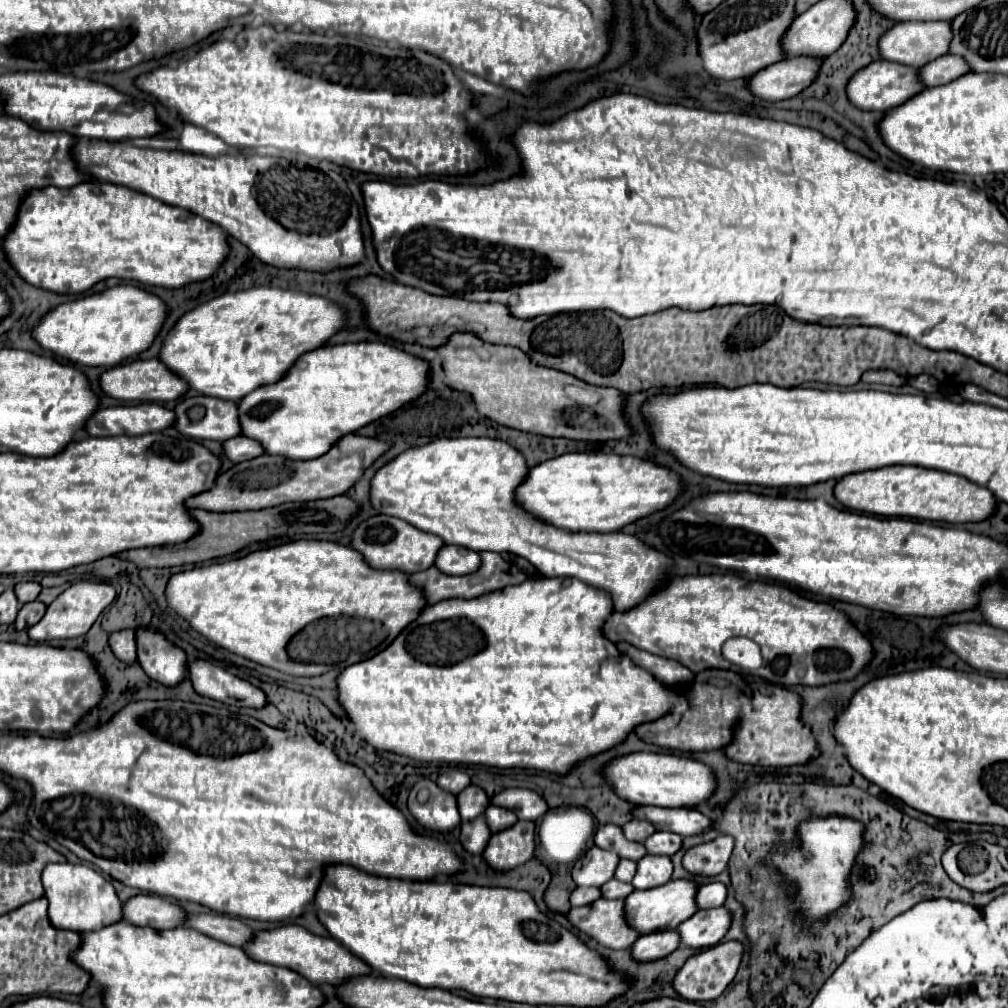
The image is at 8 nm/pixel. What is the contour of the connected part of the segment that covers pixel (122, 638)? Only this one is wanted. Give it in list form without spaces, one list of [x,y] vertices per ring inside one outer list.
[[[118,630],[110,634],[110,648],[122,662],[136,662],[136,638],[134,630]]]

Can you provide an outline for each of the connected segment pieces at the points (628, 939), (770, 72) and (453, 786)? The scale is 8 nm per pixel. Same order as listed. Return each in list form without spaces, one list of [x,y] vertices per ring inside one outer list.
[[[600,898],[594,904],[572,908],[568,918],[576,928],[594,936],[602,946],[612,950],[626,950],[640,936],[640,932],[628,926],[626,922],[622,898],[620,900]]]
[[[792,56],[756,72],[748,86],[752,94],[772,102],[798,96],[814,82],[818,62],[822,62],[820,56]]]
[[[452,770],[452,772],[446,772],[438,778],[438,786],[446,792],[452,792],[452,794],[458,794],[462,792],[466,786],[470,784],[470,776],[466,772],[460,772],[460,770]]]

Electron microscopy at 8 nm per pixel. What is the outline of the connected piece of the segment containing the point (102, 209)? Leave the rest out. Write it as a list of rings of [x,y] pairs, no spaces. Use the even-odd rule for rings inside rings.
[[[92,180],[68,190],[56,186],[32,190],[18,210],[16,224],[4,238],[4,250],[10,264],[32,286],[58,294],[82,294],[106,278],[134,280],[164,288],[182,288],[192,282],[208,280],[228,258],[230,244],[226,232],[218,224],[212,224],[186,208],[158,202],[156,198],[126,186]]]

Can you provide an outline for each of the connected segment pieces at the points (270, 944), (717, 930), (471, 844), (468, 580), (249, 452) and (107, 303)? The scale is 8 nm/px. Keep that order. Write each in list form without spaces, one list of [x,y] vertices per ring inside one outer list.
[[[296,924],[258,932],[258,936],[250,942],[246,952],[250,958],[254,958],[258,962],[268,962],[274,966],[290,968],[314,984],[332,984],[334,986],[334,982],[342,982],[342,978],[358,978],[358,974],[372,974],[374,972],[364,960],[350,954],[350,950],[346,950],[334,938],[314,936]]]
[[[724,906],[698,910],[692,918],[688,918],[678,926],[682,946],[698,950],[716,946],[730,930],[730,924],[732,924],[732,912]]]
[[[484,816],[482,818],[474,818],[474,822],[464,822],[462,824],[462,832],[460,832],[460,842],[462,846],[472,852],[472,854],[482,854],[482,850],[486,848],[486,842],[490,840],[490,828],[486,826]]]
[[[480,552],[482,556],[482,566],[478,572],[474,574],[466,574],[466,576],[448,576],[444,572],[440,572],[436,566],[424,570],[424,572],[418,572],[414,574],[410,580],[412,584],[418,584],[422,586],[424,594],[426,594],[426,600],[428,604],[434,604],[434,602],[442,602],[446,598],[478,598],[480,594],[488,594],[492,590],[502,590],[506,586],[512,586],[512,584],[520,584],[520,582],[526,582],[530,576],[526,572],[522,572],[518,566],[502,560],[500,554],[496,552]]]
[[[236,436],[232,440],[226,440],[224,452],[228,454],[228,458],[232,462],[244,462],[244,460],[252,460],[252,458],[266,454],[262,450],[262,446],[258,446],[258,442],[254,442],[252,438],[246,438],[246,436]]]
[[[120,284],[100,294],[60,304],[38,322],[34,338],[42,348],[70,362],[82,366],[118,366],[118,362],[134,358],[152,346],[168,312],[168,306],[156,294],[132,284]]]

